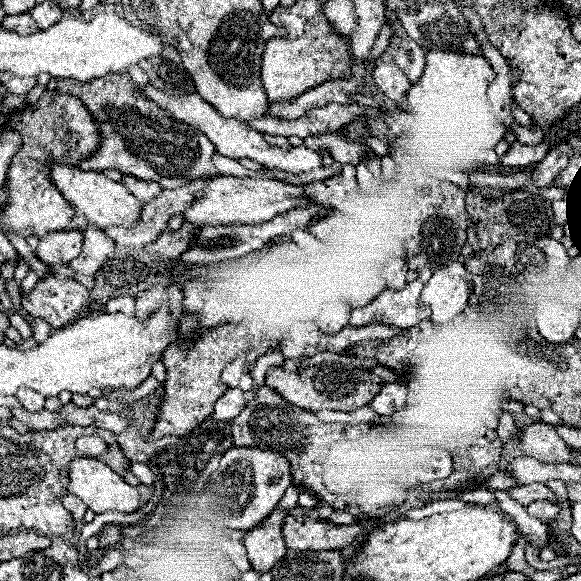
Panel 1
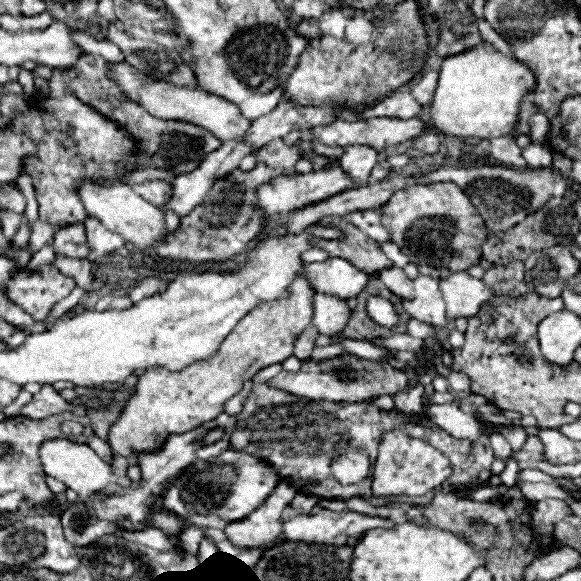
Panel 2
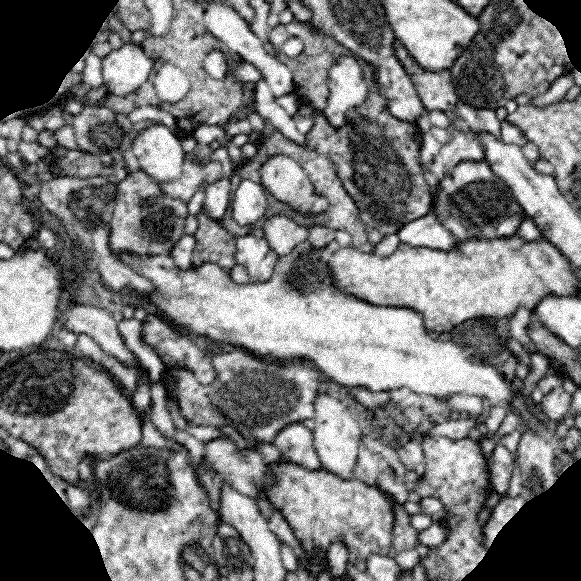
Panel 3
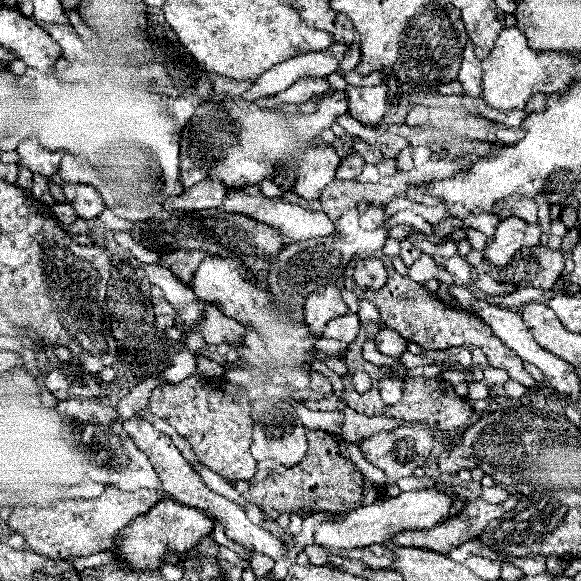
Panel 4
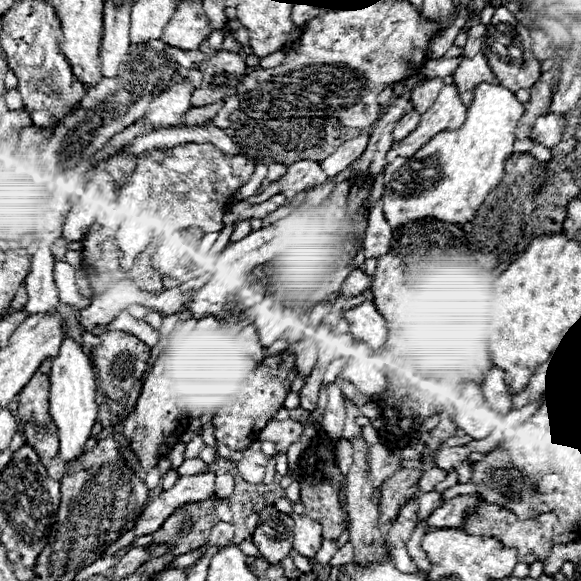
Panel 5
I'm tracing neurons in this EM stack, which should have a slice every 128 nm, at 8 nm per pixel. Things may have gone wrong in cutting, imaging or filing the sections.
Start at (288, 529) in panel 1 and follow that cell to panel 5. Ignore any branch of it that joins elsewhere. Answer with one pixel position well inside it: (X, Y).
(32, 403)

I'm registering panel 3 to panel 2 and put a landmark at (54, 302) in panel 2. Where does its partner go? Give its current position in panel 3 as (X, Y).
(452, 443)

